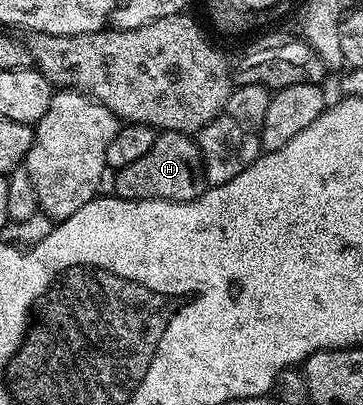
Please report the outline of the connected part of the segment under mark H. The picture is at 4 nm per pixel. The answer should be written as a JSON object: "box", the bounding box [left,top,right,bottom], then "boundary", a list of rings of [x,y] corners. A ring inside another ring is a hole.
{"box":[114,130,207,202],"boundary":[[[174,130],[158,133],[155,144],[151,144],[141,159],[127,164],[127,168],[116,171],[114,195],[139,200],[167,200],[168,202],[190,202],[207,189],[205,169],[201,166],[201,149],[190,135]]]}

